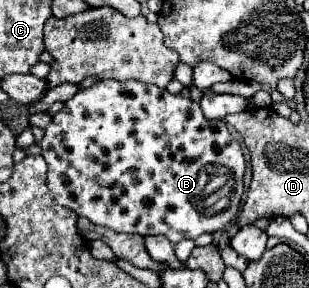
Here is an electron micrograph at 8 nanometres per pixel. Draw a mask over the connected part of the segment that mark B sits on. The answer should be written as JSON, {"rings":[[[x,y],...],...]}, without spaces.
{"rings":[[[95,82],[65,102],[63,110],[53,116],[39,146],[49,164],[47,186],[55,200],[93,224],[115,232],[161,234],[177,244],[185,238],[195,240],[205,232],[219,232],[239,214],[245,188],[245,156],[241,144],[223,120],[207,120],[197,102],[173,96],[163,88],[141,82]]]}

